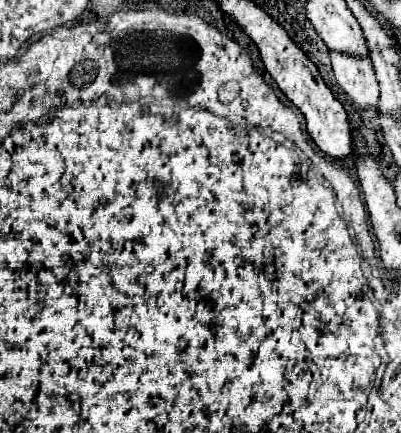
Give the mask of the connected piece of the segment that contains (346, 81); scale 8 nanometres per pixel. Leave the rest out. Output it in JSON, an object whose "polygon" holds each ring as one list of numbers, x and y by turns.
{"polygon":[[330,50,330,62,332,62,336,82,358,106,378,104,378,94,380,94,378,82,368,56,354,58,354,56,344,56,342,52]]}

